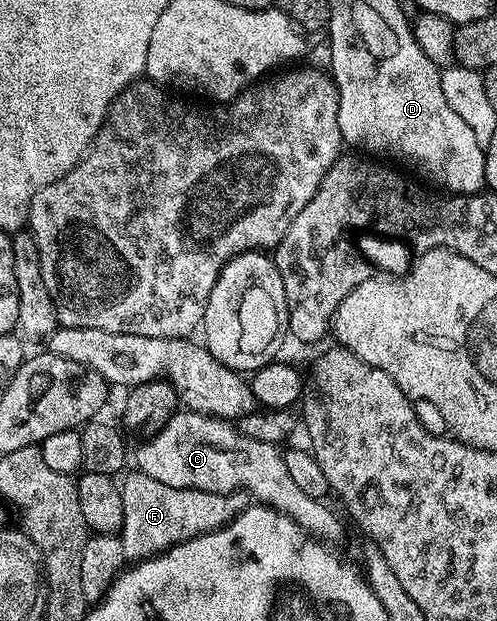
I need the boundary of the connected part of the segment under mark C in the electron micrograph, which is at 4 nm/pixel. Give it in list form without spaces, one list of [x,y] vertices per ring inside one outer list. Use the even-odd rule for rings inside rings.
[[[176,411],[138,450],[133,450],[137,472],[156,479],[168,487],[199,489],[213,493],[245,491],[255,502],[287,513],[311,537],[323,543],[335,543],[342,537],[342,525],[325,500],[304,495],[284,469],[279,446],[260,443],[238,433],[229,420],[211,417],[209,413]]]

